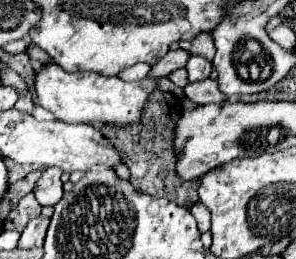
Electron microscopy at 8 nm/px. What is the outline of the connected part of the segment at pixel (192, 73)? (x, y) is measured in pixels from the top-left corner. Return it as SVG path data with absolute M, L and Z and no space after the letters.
M192 56L186 64L186 70L188 70L188 82L198 82L210 76L212 62L202 60L202 56Z

